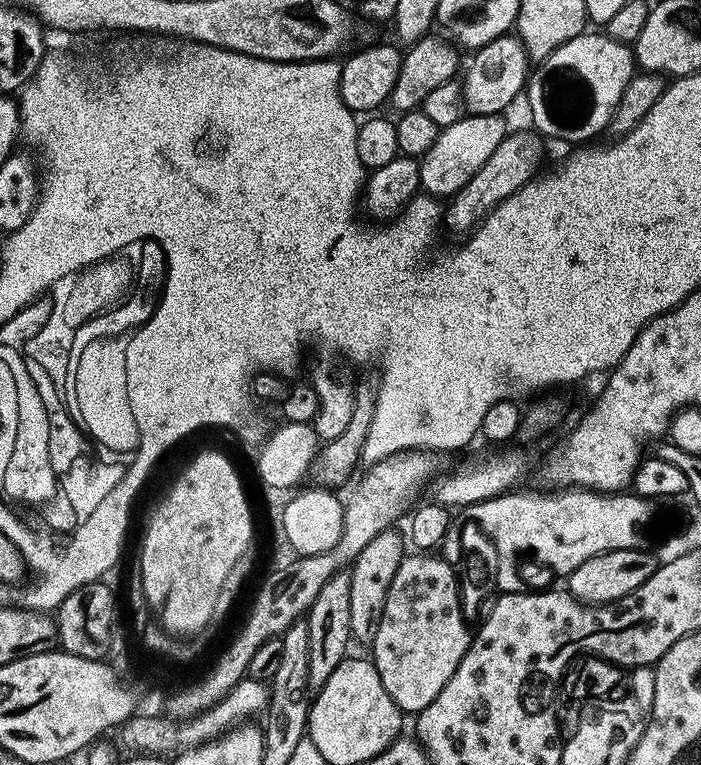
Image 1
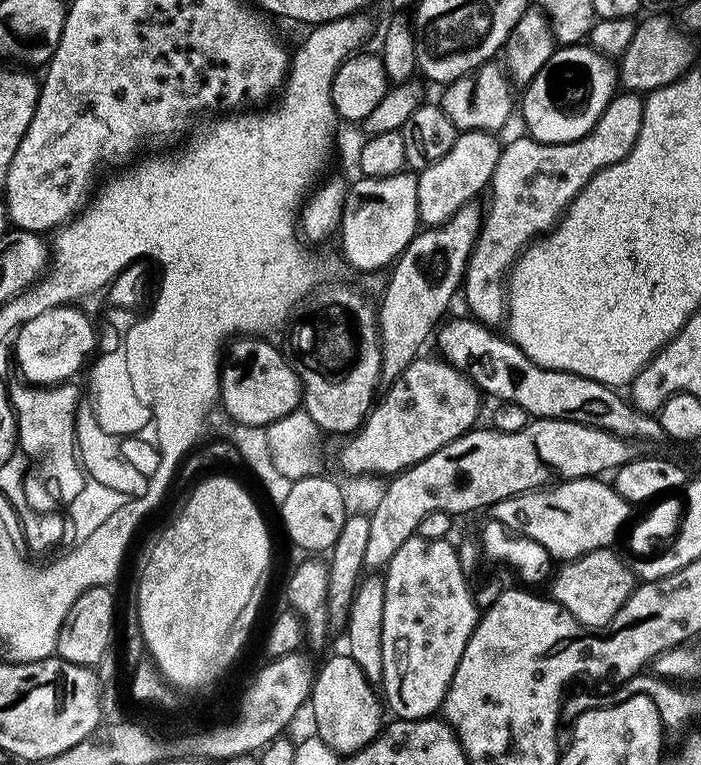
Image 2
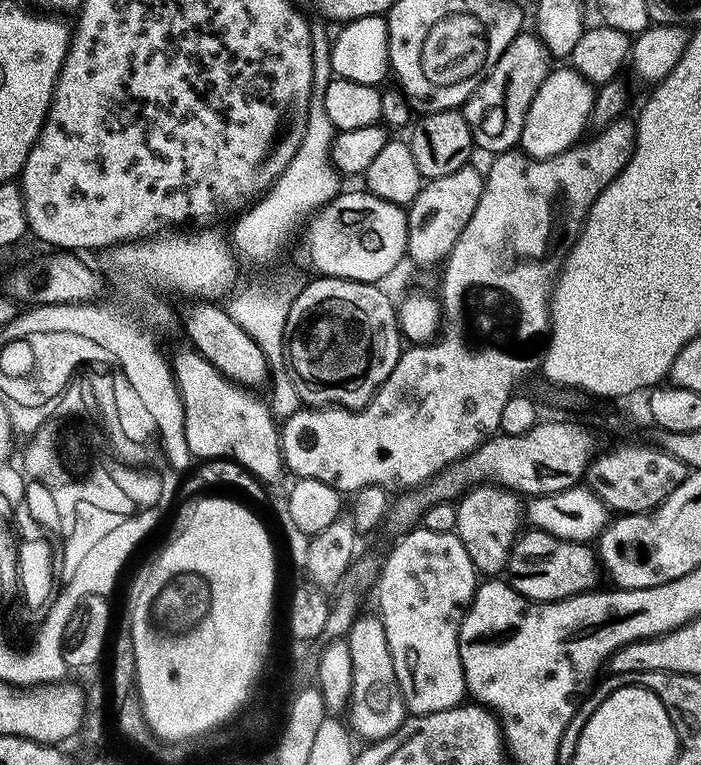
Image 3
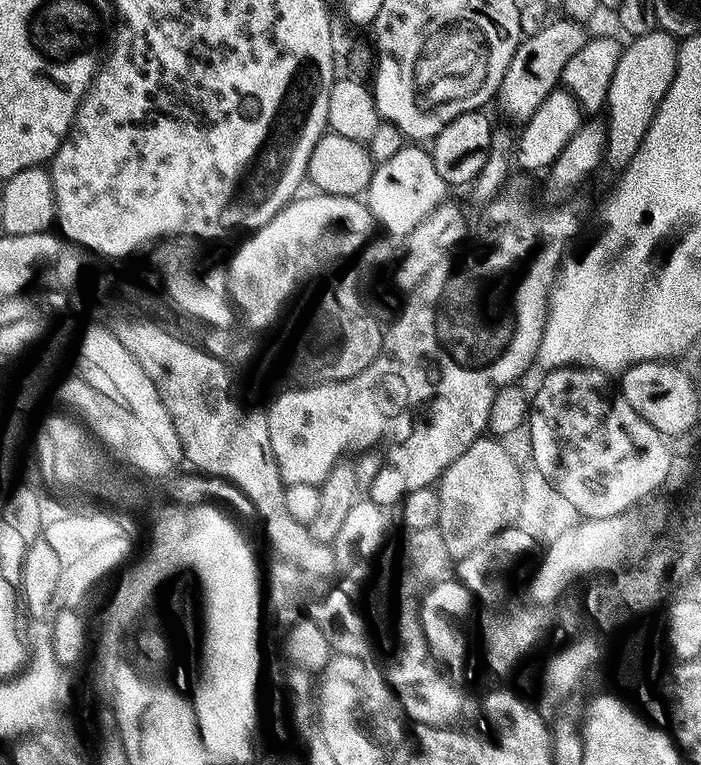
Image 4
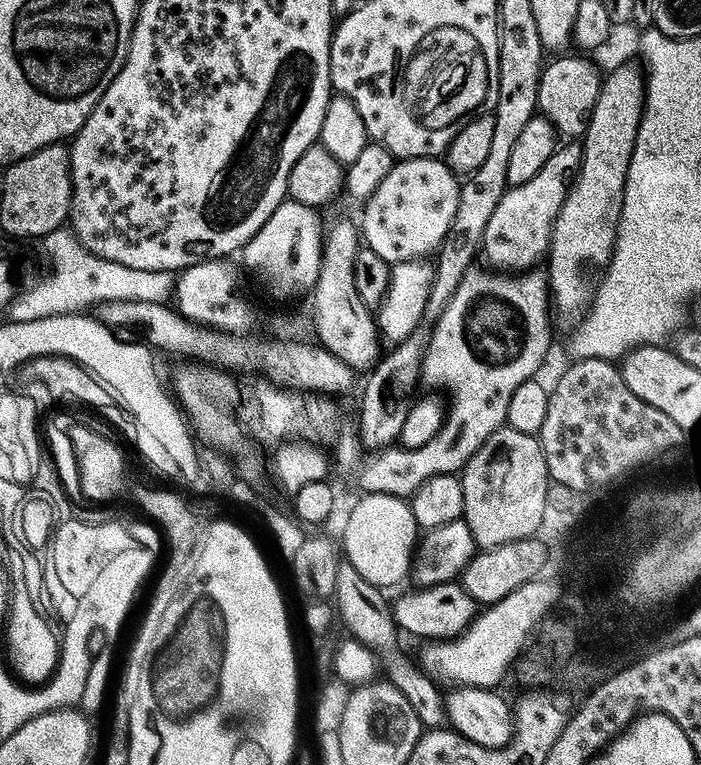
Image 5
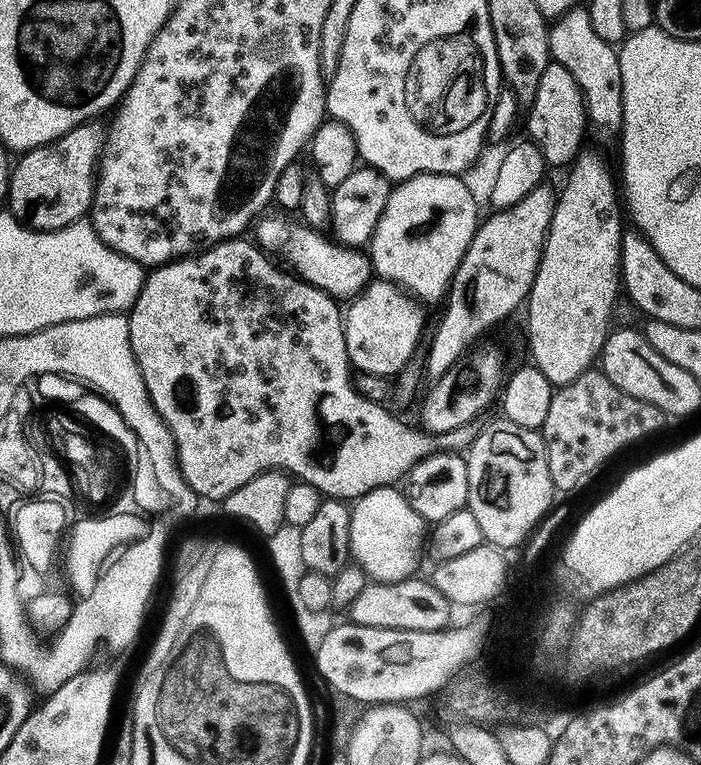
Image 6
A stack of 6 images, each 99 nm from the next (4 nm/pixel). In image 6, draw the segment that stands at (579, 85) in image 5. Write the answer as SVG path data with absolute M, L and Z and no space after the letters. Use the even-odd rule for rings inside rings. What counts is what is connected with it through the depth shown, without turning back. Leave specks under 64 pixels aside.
M549 62L542 78L538 82L538 94L534 102L527 105L528 136L531 143L538 146L544 156L545 165L571 165L581 155L580 139L584 136L584 127L589 127L585 112L583 92L566 68L558 63Z

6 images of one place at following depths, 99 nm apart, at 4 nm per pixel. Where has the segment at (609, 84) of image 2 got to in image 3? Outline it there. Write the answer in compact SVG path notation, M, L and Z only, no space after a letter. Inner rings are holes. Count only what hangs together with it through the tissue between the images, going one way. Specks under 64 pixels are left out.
M568 66L557 72L556 69L549 71L530 102L530 110L526 114L520 135L519 147L522 152L533 160L546 159L576 144L582 136L580 131L586 128L585 113L576 112L576 108L588 110L592 107L592 102L593 93L579 72Z

